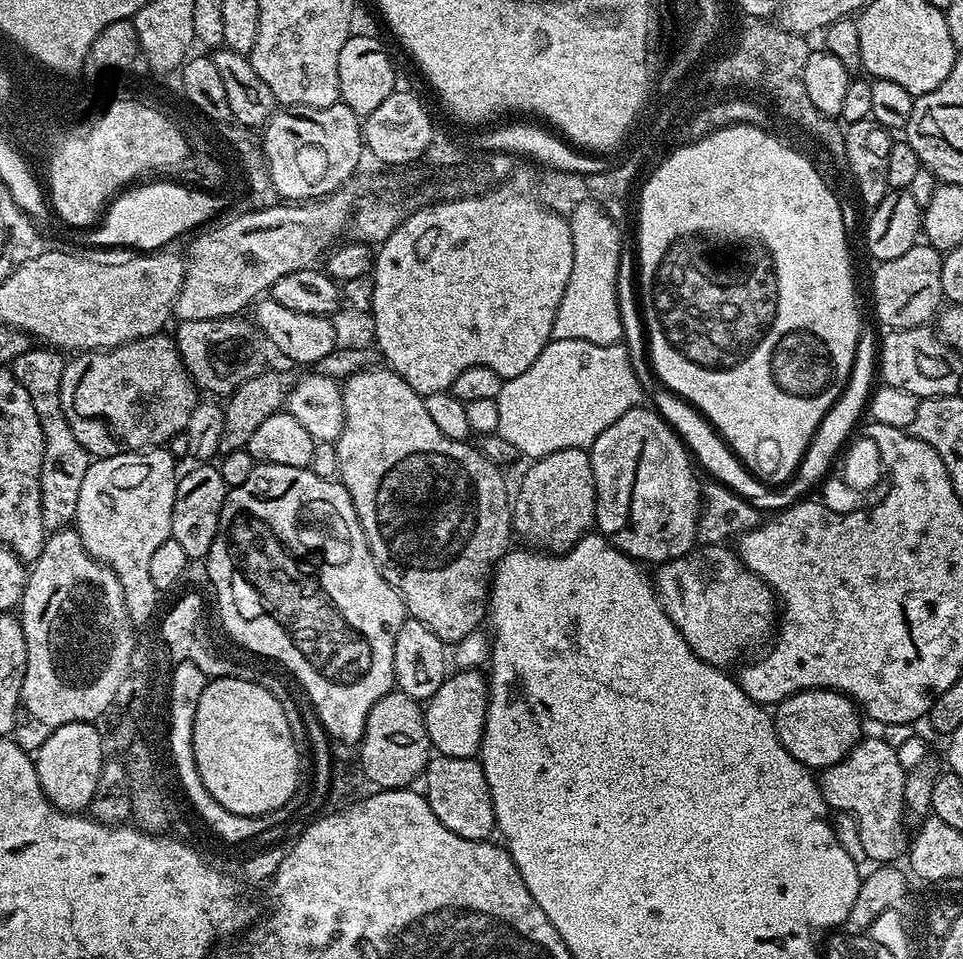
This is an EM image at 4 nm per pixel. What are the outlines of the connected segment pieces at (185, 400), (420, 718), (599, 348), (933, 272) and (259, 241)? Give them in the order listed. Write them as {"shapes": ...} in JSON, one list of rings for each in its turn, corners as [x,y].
{"shapes":[[[[157,334],[154,336],[144,336],[140,340],[132,340],[129,344],[120,344],[117,348],[110,348],[107,350],[97,350],[91,353],[85,361],[84,367],[77,375],[78,382],[72,393],[69,393],[69,389],[61,389],[60,397],[64,401],[72,400],[76,404],[77,411],[80,411],[81,415],[90,417],[97,422],[103,421],[107,430],[117,441],[121,440],[123,447],[128,450],[143,450],[145,448],[151,448],[153,446],[167,445],[168,441],[174,438],[179,432],[185,431],[188,421],[190,420],[190,414],[194,410],[198,401],[198,389],[195,384],[192,383],[192,378],[189,376],[188,371],[184,368],[184,363],[180,357],[180,351],[176,349],[176,341],[171,335],[164,336],[165,334]]],[[[393,690],[383,696],[378,702],[374,702],[374,710],[366,718],[366,730],[364,737],[358,745],[358,761],[365,771],[365,778],[369,785],[380,790],[390,788],[407,788],[415,785],[423,777],[430,757],[434,749],[427,734],[426,722],[424,721],[425,709],[421,707],[417,700],[410,698],[405,692]]],[[[549,340],[547,346],[534,358],[534,366],[530,370],[522,370],[514,378],[504,381],[502,390],[496,395],[496,405],[498,406],[498,433],[502,439],[510,442],[513,446],[518,446],[521,457],[539,458],[546,454],[554,454],[558,450],[570,450],[571,448],[591,449],[592,443],[606,430],[606,426],[614,426],[622,414],[626,414],[631,408],[641,407],[644,396],[645,385],[641,383],[639,375],[635,373],[634,366],[631,364],[631,354],[628,353],[627,347],[623,343],[619,344],[595,344],[594,342],[582,342],[581,340]]],[[[917,242],[910,250],[906,250],[906,254],[902,254],[898,258],[890,258],[889,260],[879,261],[875,265],[876,273],[872,276],[872,300],[876,303],[876,316],[885,324],[885,329],[895,330],[897,328],[918,328],[929,323],[928,319],[935,317],[937,313],[941,311],[942,301],[944,300],[944,291],[942,290],[942,262],[944,257],[938,249],[933,248],[931,244],[927,242]]],[[[342,187],[311,202],[277,202],[272,208],[247,210],[217,228],[204,230],[209,232],[201,231],[186,255],[184,289],[176,299],[175,319],[183,322],[235,317],[235,312],[242,311],[248,303],[259,301],[278,278],[313,267],[344,227],[353,223],[358,199],[348,191]]]]}

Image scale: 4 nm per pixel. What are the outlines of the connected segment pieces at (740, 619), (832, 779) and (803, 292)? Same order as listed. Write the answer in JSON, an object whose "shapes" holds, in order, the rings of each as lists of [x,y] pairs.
{"shapes":[[[[704,546],[699,550],[659,565],[654,572],[654,587],[662,610],[686,638],[690,650],[702,662],[724,670],[740,652],[773,635],[778,624],[778,597],[728,546]]],[[[861,739],[855,744],[846,758],[842,758],[834,766],[823,769],[819,773],[818,783],[820,792],[829,809],[840,814],[853,816],[858,822],[858,835],[862,838],[862,847],[866,849],[869,861],[872,862],[896,862],[903,857],[910,847],[909,833],[904,833],[904,820],[906,821],[906,809],[904,806],[904,777],[906,769],[898,762],[895,747],[884,740]]],[[[732,122],[727,128],[703,136],[700,140],[685,144],[675,150],[669,151],[663,157],[664,161],[656,168],[656,173],[644,184],[640,192],[640,248],[638,247],[638,292],[642,297],[642,319],[646,325],[646,344],[650,349],[650,364],[655,375],[660,375],[660,380],[665,389],[675,393],[684,401],[689,402],[693,408],[703,415],[712,428],[723,437],[725,443],[731,448],[741,464],[752,474],[759,478],[765,485],[780,486],[788,482],[796,473],[804,452],[811,444],[812,437],[819,428],[823,416],[827,414],[841,392],[847,385],[848,376],[851,374],[852,363],[855,360],[856,343],[862,327],[860,321],[860,308],[856,305],[856,284],[852,281],[852,260],[848,257],[848,236],[844,233],[844,212],[840,209],[840,200],[832,193],[832,188],[820,177],[820,172],[799,152],[788,144],[783,144],[776,136],[771,136],[764,128],[755,128],[752,122]]]]}

